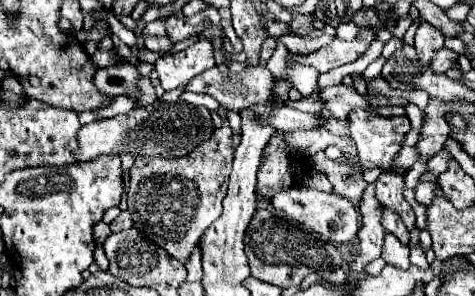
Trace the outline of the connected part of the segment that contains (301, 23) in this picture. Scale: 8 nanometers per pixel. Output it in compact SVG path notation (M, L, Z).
M295 16L295 20L291 22L291 32L299 34L299 36L313 32L315 29L311 26L311 20L313 20L313 16Z

